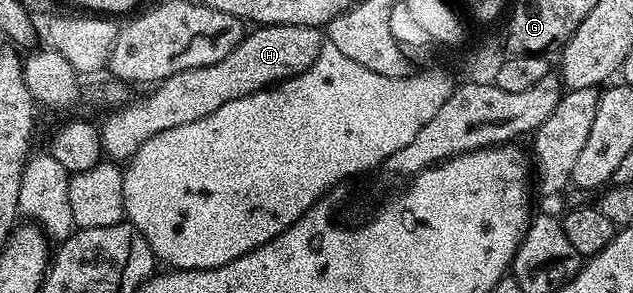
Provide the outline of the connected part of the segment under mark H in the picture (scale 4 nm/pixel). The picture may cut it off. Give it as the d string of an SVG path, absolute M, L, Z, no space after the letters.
M256 26L251 29L222 58L222 62L214 62L214 66L202 66L194 70L182 70L182 74L174 74L161 80L145 100L125 103L112 110L99 125L100 141L104 147L104 156L112 162L124 162L154 134L162 130L170 130L170 126L186 126L186 122L198 122L198 118L206 118L206 114L214 114L226 102L234 102L234 98L249 96L270 88L274 84L289 80L292 76L302 74L316 61L322 47L321 29L310 26Z

